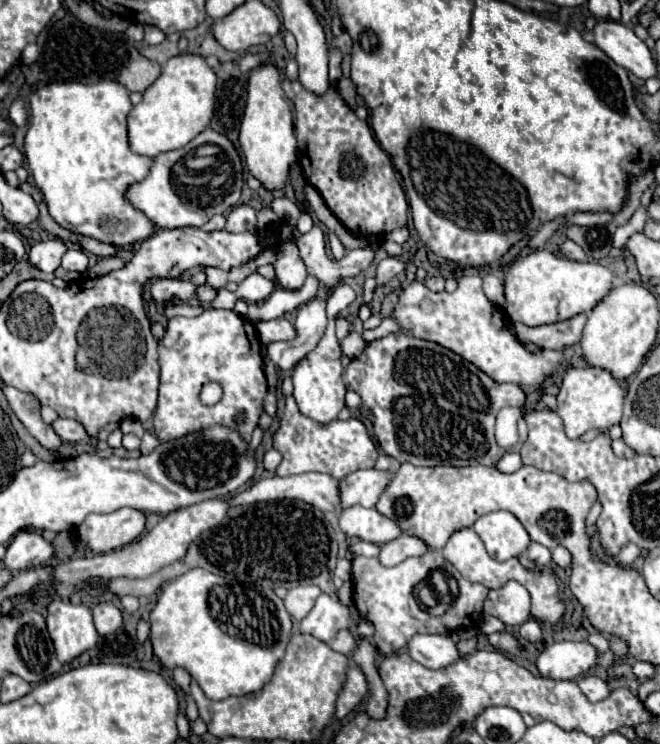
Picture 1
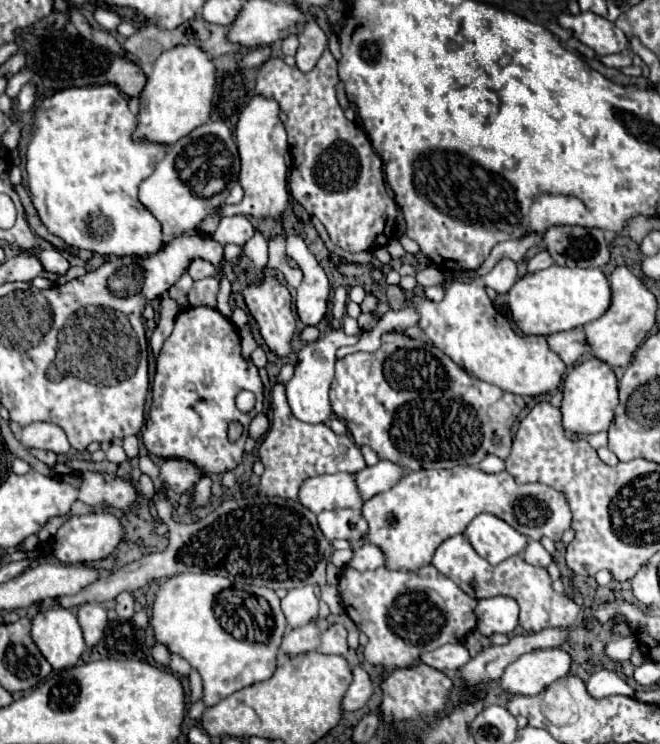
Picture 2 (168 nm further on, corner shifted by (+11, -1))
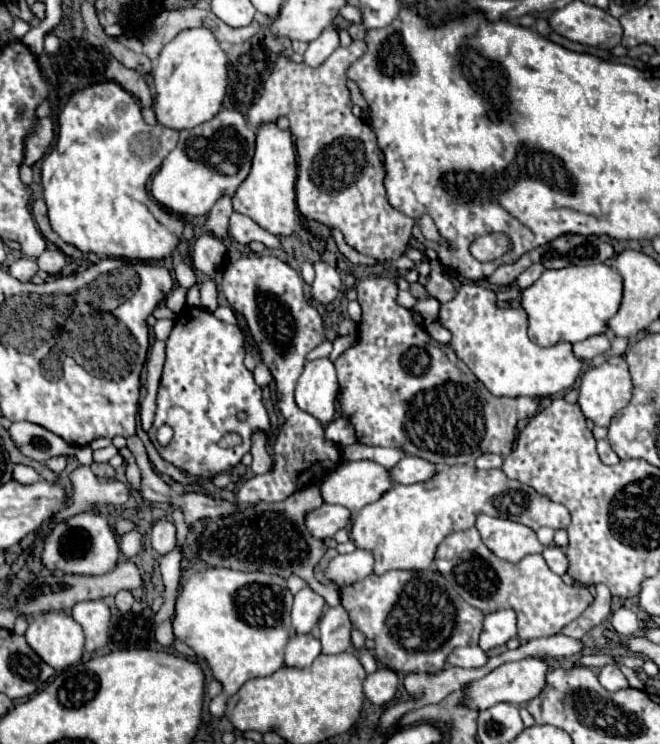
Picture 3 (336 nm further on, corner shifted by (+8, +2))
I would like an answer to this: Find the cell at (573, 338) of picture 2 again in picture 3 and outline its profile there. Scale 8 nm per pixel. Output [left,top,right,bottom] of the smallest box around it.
[574,335,610,361]

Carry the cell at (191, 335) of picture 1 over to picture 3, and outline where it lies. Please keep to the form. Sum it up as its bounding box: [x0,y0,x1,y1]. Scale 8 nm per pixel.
[148,307,272,479]

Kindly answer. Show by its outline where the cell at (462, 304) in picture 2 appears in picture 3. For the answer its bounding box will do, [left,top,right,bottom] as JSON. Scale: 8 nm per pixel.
[440,285,582,397]

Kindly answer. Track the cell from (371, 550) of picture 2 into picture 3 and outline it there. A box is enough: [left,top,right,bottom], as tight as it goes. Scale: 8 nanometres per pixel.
[326,549,374,587]

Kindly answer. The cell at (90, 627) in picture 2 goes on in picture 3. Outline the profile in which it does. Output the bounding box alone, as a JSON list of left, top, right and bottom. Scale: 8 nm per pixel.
[72,601,110,653]

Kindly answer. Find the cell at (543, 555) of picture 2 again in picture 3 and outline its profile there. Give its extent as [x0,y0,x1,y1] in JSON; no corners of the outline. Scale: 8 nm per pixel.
[542,545,568,575]

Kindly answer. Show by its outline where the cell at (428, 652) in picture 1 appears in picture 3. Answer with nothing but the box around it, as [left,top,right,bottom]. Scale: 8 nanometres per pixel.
[448,647,488,667]

